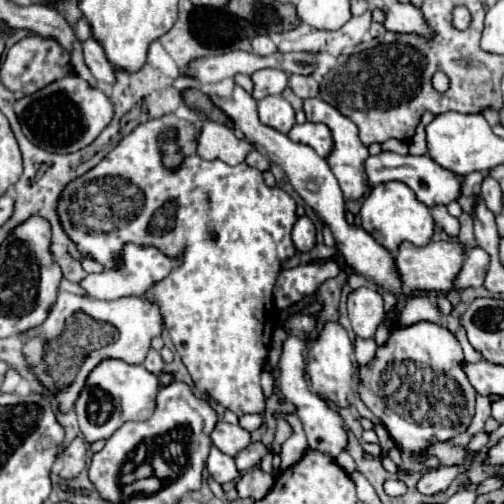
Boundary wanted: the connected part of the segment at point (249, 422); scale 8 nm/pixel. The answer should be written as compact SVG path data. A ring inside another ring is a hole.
M248 413L240 417L240 427L246 431L256 431L264 423L264 413Z

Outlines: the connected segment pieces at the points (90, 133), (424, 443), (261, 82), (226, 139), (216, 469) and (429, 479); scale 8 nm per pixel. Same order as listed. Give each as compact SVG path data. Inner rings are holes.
M66 75L34 95L18 99L14 111L22 125L22 133L34 145L52 153L74 153L90 145L108 127L114 115L110 99L100 89L92 89L78 75Z
M416 323L410 327L398 327L392 331L388 343L376 351L374 369L372 365L360 367L360 395L366 407L384 423L400 451L408 453L414 461L422 463L426 451L436 441L450 441L452 437L466 431L474 417L476 391L470 385L464 369L464 355L458 339L446 327L436 323Z
M260 69L252 75L254 99L264 99L268 95L280 95L288 87L288 73L282 69Z
M204 123L198 137L198 155L204 159L222 159L228 165L238 165L252 151L252 143L238 139L230 127L220 123Z
M212 447L210 451L210 457L208 457L208 463L206 463L206 469L210 473L210 477L218 483L228 483L228 481L234 481L236 477L240 477L240 471L236 469L236 463L234 463L234 457L222 453L220 449Z
M450 465L450 467L440 467L436 471L430 471L426 475L422 475L416 483L416 489L422 495L434 495L438 491L444 491L450 487L450 483L464 471L464 467L458 465Z

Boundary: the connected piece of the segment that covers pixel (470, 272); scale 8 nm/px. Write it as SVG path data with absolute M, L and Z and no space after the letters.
M474 247L468 251L468 257L462 265L462 271L458 279L454 281L454 287L466 289L466 287L480 287L484 283L486 271L490 265L490 255L482 247Z

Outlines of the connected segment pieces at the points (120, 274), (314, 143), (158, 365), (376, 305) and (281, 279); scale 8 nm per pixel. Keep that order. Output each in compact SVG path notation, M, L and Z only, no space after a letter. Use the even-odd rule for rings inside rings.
M128 243L124 247L124 257L122 257L122 267L118 271L104 271L98 275L86 275L80 281L80 287L86 291L88 297L92 299L120 299L126 295L144 295L158 279L164 279L172 267L176 267L180 263L178 259L170 259L166 255L162 255L156 247L134 247L132 243Z
M304 123L304 125L294 125L288 137L296 143L310 145L322 159L326 159L332 149L334 149L334 139L330 133L330 127L324 123Z
M150 349L148 351L148 355L146 355L146 359L144 359L144 363L142 363L150 373L154 373L154 375L160 375L162 373L162 369L164 369L164 361L162 361L162 357L160 357L160 353L158 351L154 351L154 349Z
M360 287L348 295L348 317L356 337L374 339L376 329L384 323L384 301L374 289Z
M326 261L322 265L304 265L296 269L282 269L274 285L274 301L278 309L286 309L298 303L306 295L312 295L326 279L340 273L336 261Z

